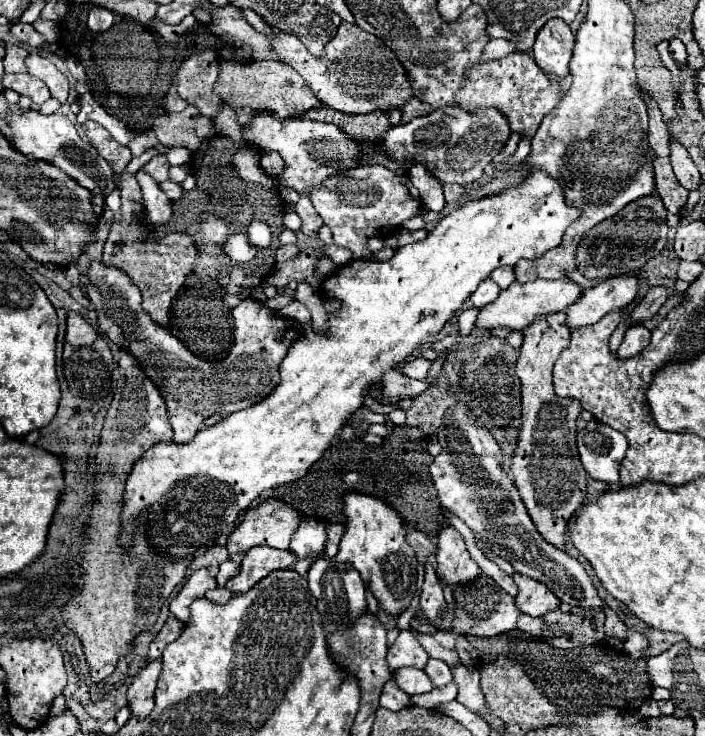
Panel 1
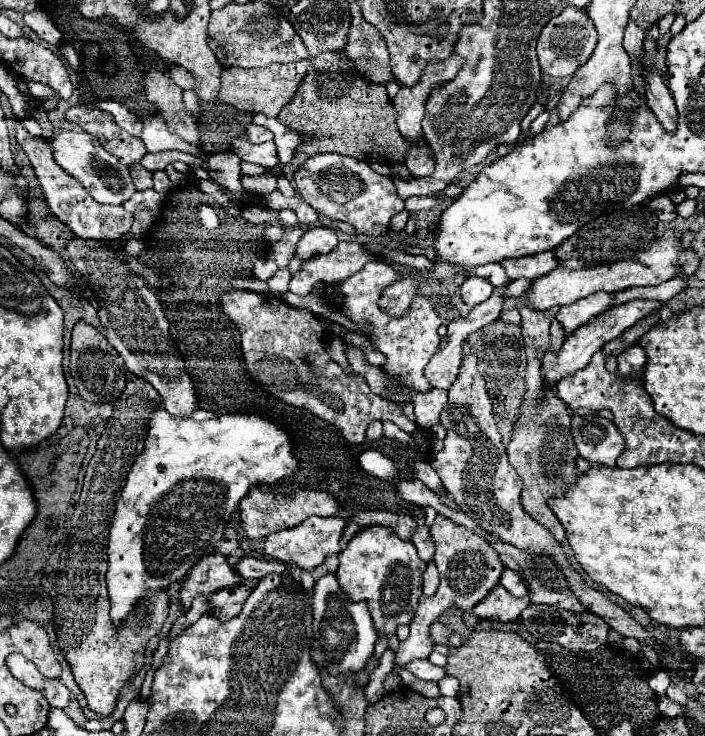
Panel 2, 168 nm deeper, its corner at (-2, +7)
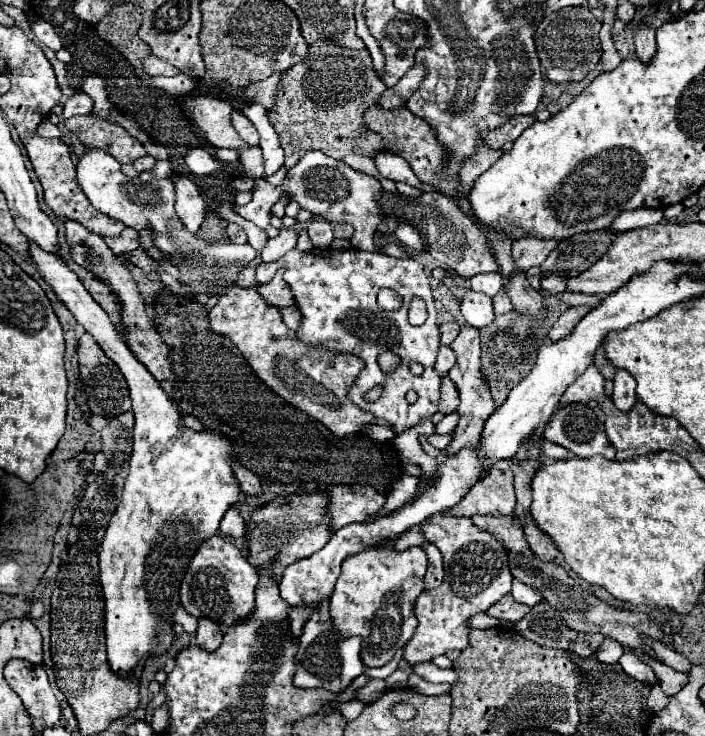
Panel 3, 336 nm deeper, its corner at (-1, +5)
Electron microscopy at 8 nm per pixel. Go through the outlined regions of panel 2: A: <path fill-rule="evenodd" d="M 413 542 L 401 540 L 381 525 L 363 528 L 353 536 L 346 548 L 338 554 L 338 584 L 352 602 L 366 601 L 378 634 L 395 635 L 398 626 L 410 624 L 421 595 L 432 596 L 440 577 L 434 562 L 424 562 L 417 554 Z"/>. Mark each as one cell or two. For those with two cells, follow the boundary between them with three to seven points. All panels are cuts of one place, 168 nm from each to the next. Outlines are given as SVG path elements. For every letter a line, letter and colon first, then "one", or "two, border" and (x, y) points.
A: two, border (426, 563), (421, 580), (422, 594)

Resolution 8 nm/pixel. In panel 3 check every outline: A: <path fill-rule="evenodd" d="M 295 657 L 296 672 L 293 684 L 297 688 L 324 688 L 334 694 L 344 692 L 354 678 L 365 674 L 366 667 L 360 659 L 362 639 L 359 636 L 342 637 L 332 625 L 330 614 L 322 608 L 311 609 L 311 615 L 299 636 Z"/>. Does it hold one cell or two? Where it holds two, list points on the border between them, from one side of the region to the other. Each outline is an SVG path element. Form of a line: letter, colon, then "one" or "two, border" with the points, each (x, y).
A: one

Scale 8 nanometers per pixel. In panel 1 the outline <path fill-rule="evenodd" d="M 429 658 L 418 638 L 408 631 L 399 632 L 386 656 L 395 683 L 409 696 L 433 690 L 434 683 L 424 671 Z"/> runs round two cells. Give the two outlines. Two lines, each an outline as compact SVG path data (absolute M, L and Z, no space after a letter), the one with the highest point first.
M408 631L399 632L391 648L388 648L386 660L392 675L403 667L411 666L424 669L429 662L429 655L419 643L418 638Z
M407 666L396 671L393 676L398 687L402 688L409 696L423 694L434 688L434 683L424 669Z

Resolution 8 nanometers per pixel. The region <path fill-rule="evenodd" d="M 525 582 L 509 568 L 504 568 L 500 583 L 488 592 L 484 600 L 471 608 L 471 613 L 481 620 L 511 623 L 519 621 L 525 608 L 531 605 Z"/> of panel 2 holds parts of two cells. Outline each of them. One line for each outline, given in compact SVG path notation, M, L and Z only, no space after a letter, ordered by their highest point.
M504 568L501 574L500 584L506 588L512 596L522 597L528 595L528 590L525 582L519 576L518 572L514 572L509 568Z
M497 583L492 591L488 592L484 600L475 604L471 608L471 613L481 620L492 622L511 623L519 621L522 612L525 608L531 605L529 595L522 597L512 596L509 591L506 591L502 584Z

